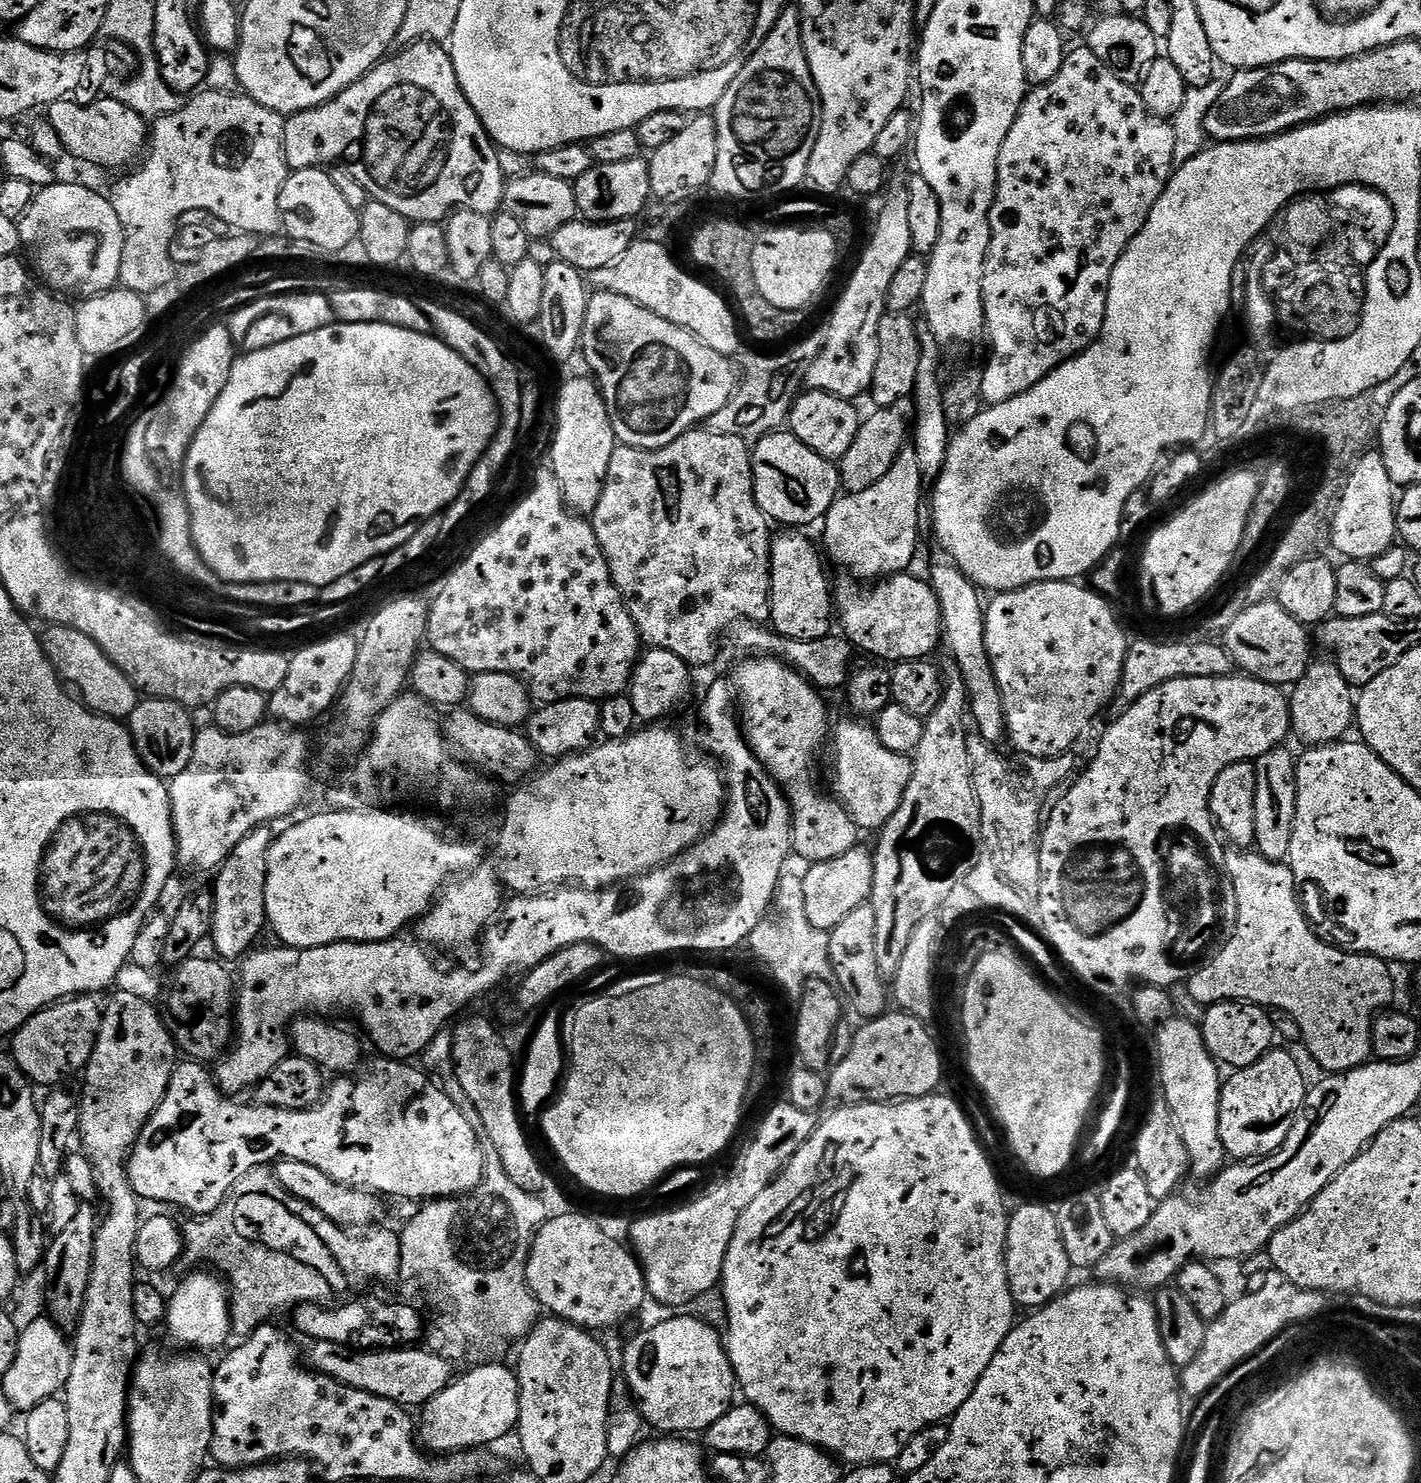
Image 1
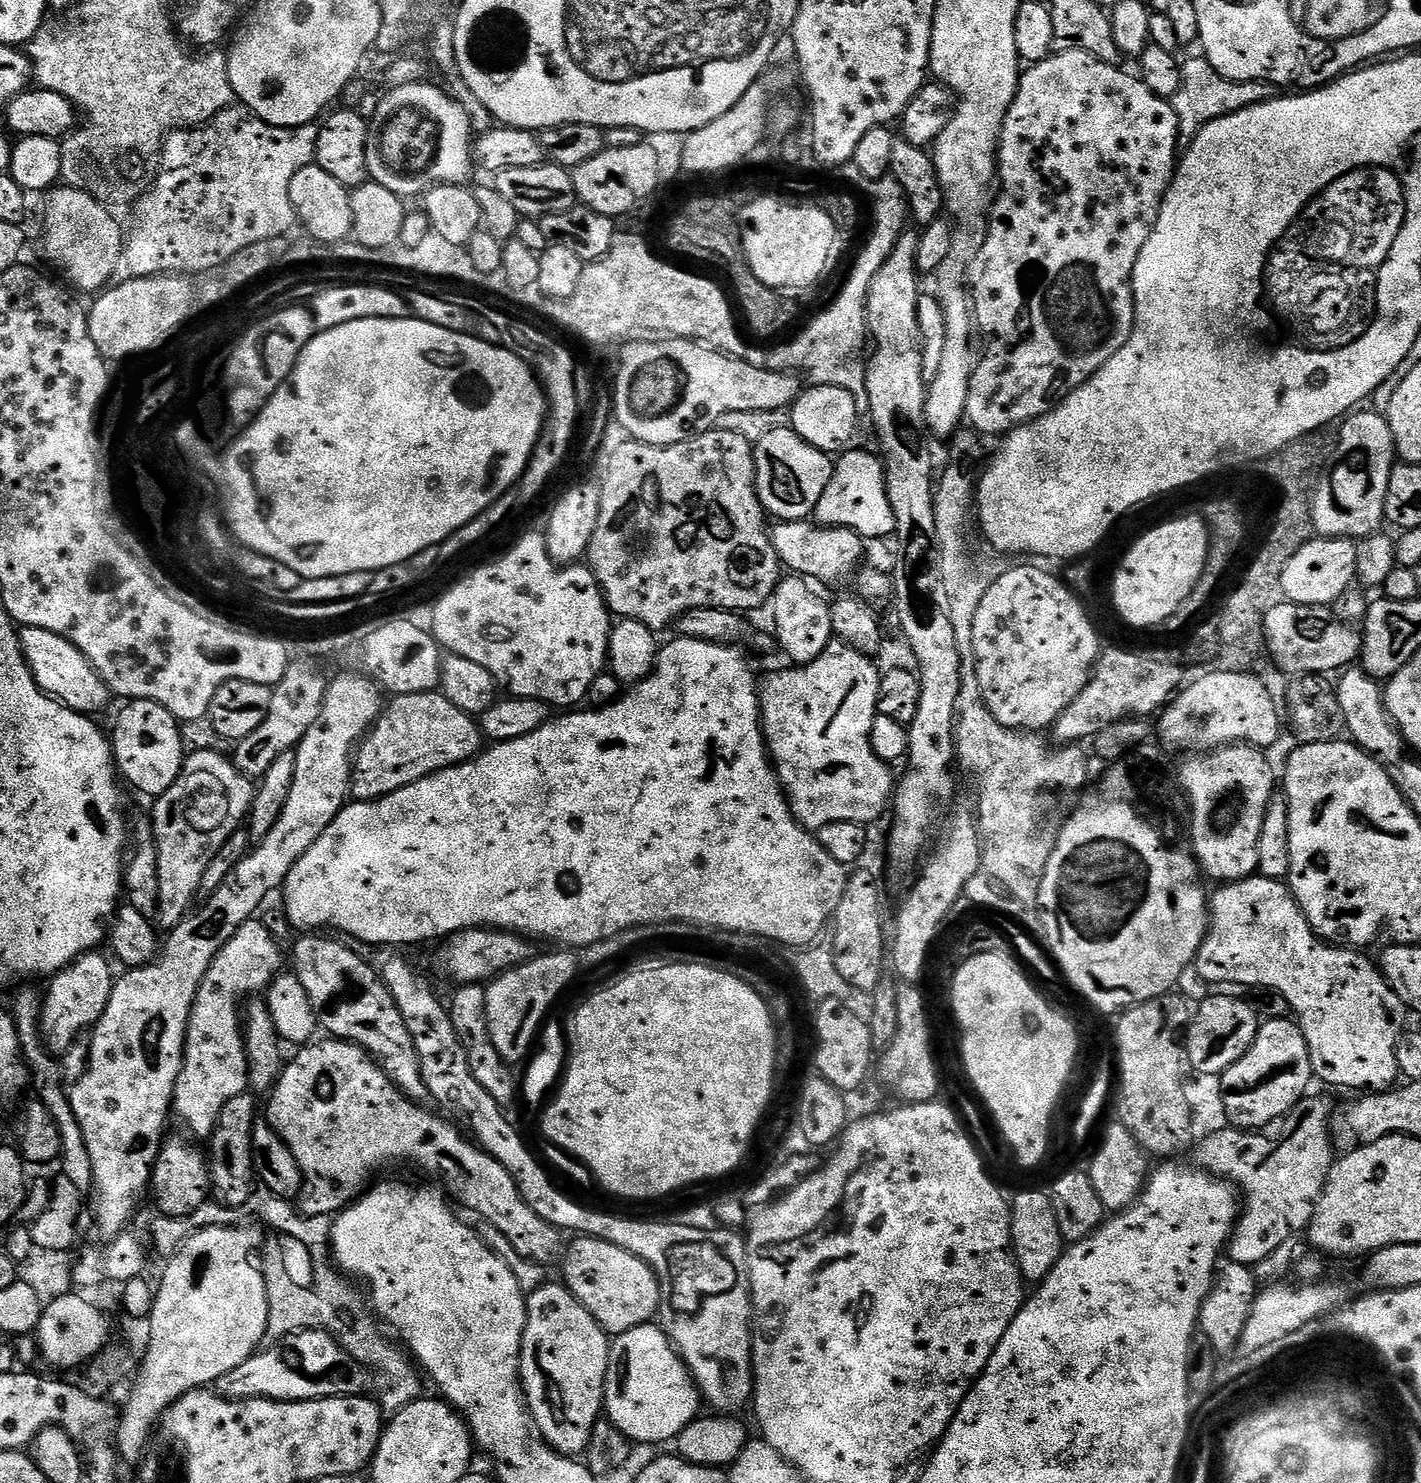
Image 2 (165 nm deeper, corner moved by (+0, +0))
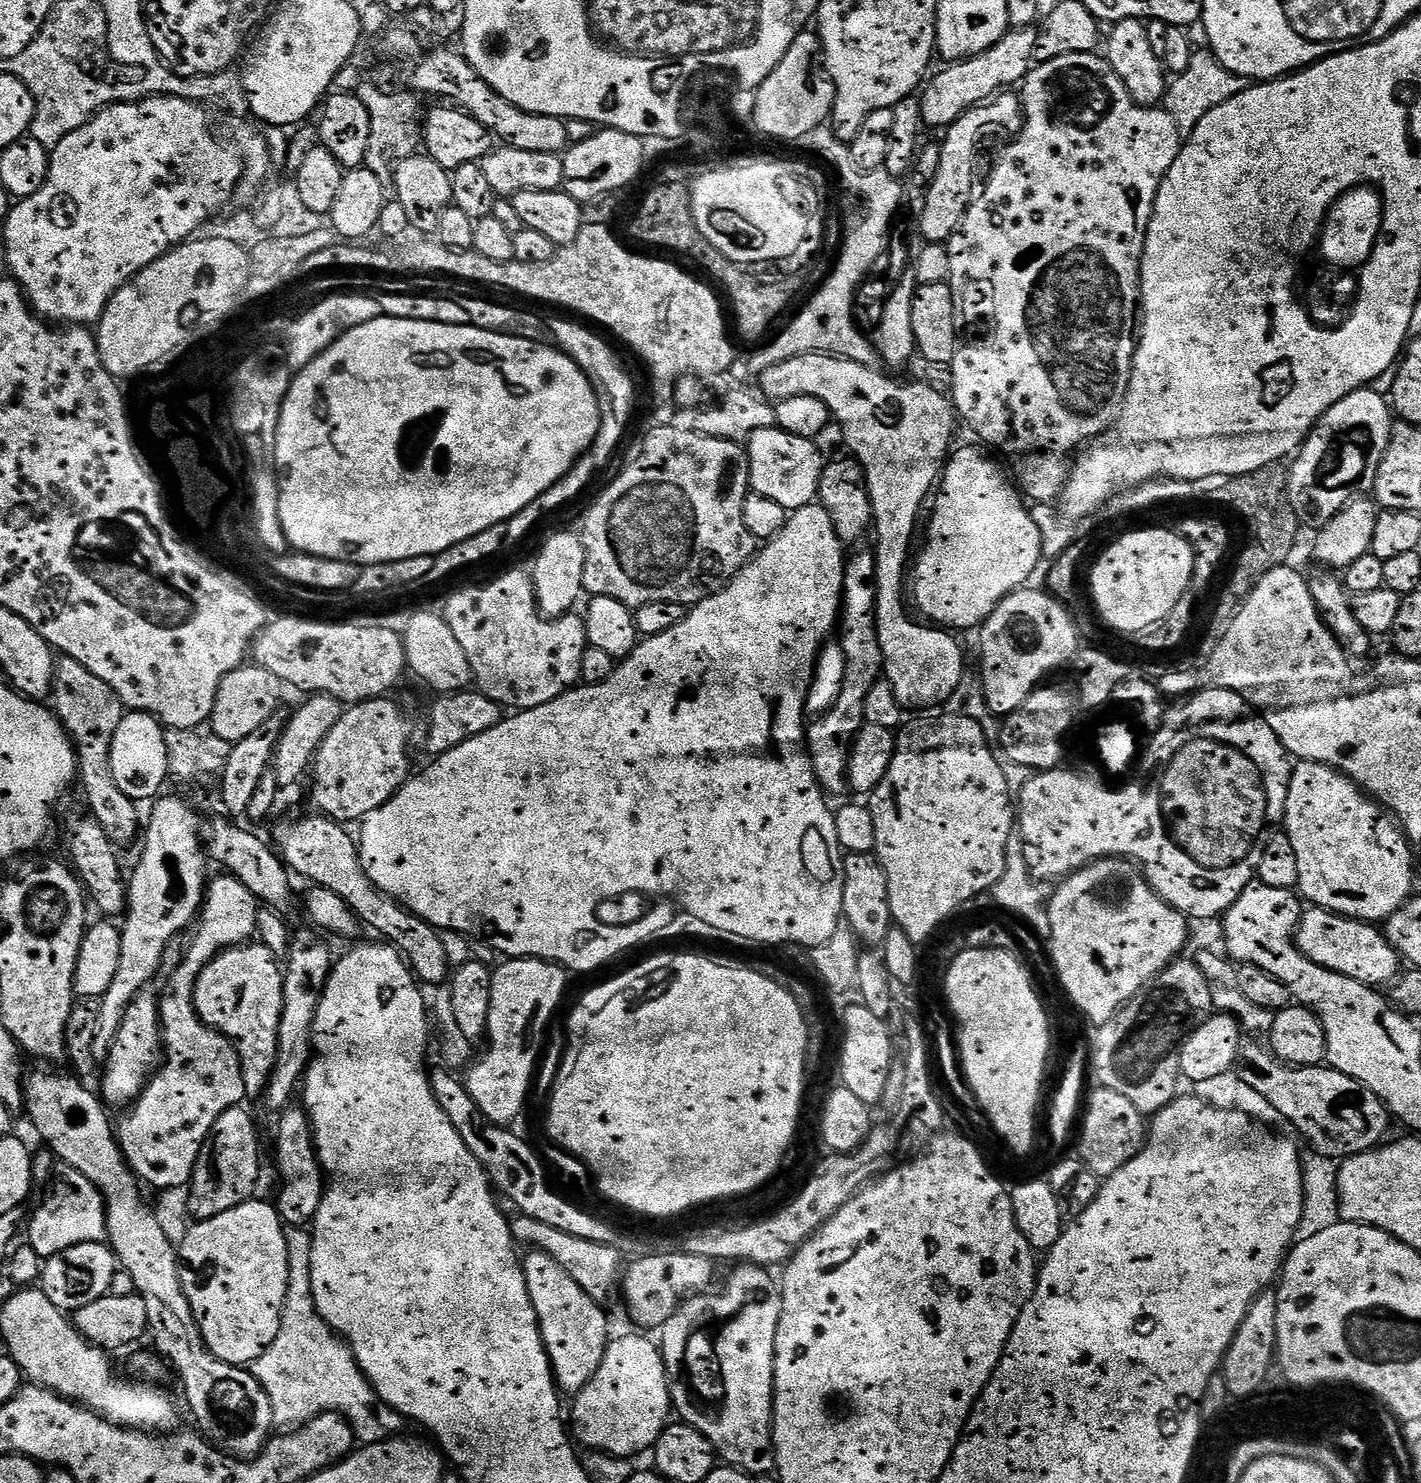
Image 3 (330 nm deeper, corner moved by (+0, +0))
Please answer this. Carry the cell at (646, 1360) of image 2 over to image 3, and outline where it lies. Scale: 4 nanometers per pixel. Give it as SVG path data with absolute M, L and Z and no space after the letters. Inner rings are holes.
M620 1336L611 1341L602 1358L602 1366L590 1378L590 1382L580 1392L575 1393L576 1405L572 1408L570 1428L575 1439L580 1440L588 1450L606 1452L609 1456L636 1458L639 1452L653 1447L657 1438L664 1433L669 1423L672 1408L672 1393L668 1391L668 1371L664 1369L664 1353L652 1340L644 1336Z

